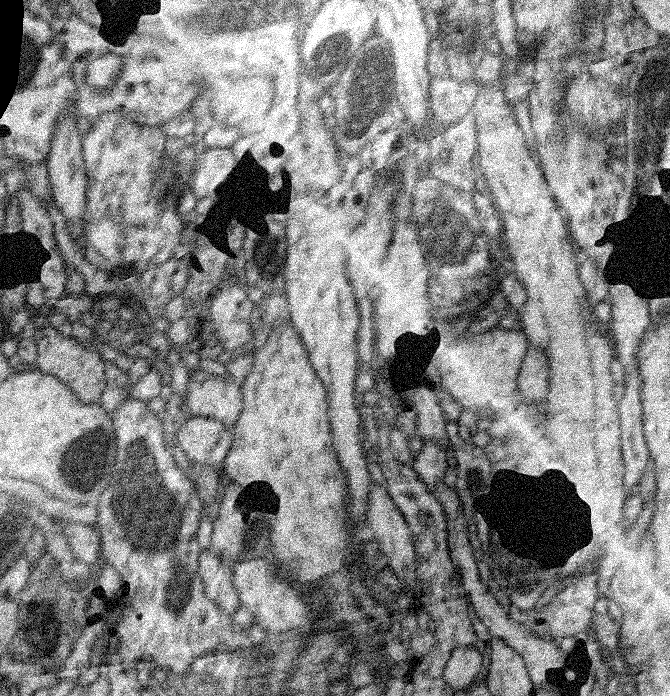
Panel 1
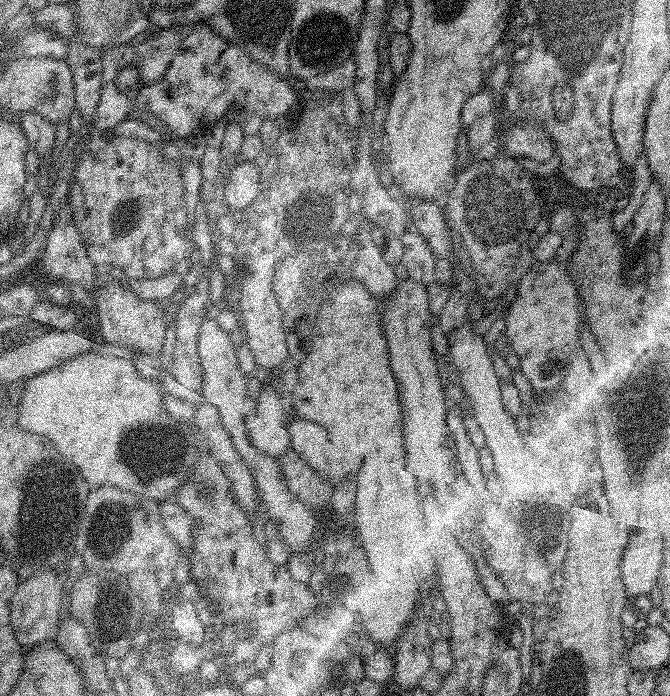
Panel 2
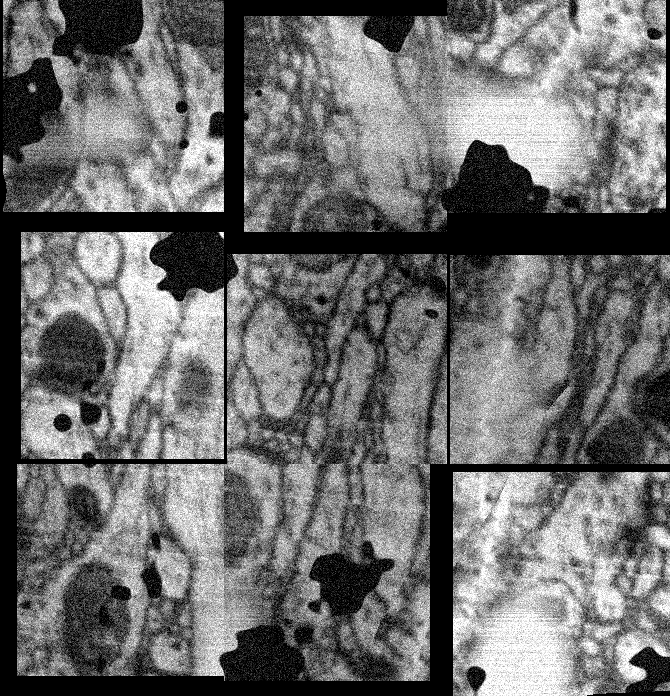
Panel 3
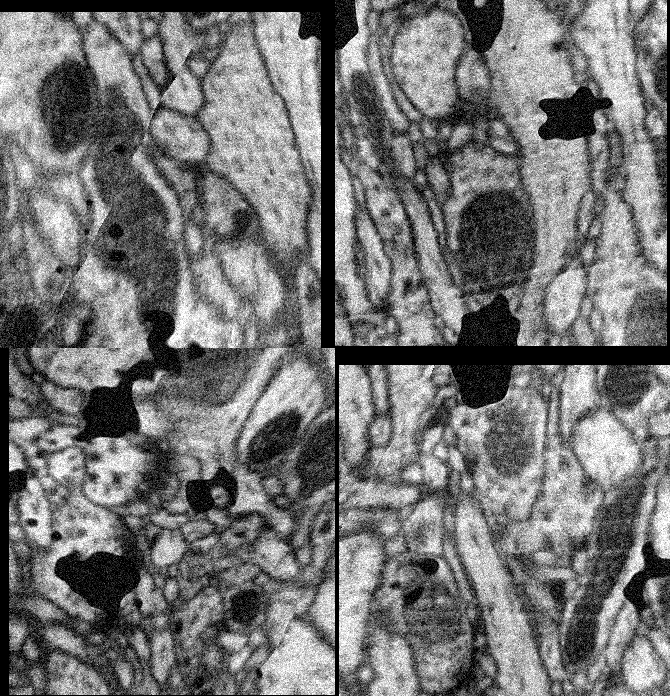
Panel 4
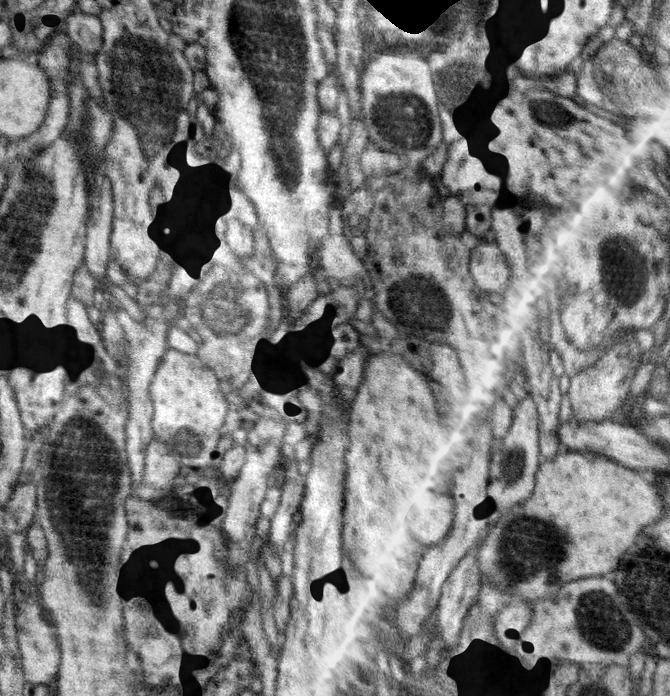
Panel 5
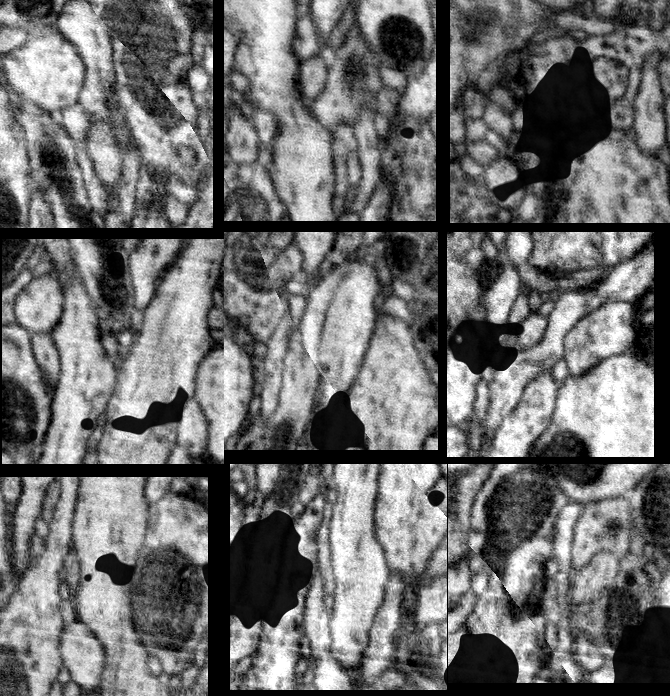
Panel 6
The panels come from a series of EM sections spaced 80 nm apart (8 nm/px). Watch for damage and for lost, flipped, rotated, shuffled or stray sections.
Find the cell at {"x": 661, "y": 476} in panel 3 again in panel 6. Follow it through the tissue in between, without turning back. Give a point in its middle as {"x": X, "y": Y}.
{"x": 564, "y": 523}

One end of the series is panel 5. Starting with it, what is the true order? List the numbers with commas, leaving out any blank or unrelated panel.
5, 2, 3, 6, 4, 1

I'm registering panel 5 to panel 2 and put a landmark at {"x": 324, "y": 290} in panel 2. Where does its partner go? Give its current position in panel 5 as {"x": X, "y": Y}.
{"x": 414, "y": 372}

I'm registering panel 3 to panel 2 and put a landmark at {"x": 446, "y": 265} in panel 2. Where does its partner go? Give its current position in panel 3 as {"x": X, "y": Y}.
{"x": 367, "y": 286}

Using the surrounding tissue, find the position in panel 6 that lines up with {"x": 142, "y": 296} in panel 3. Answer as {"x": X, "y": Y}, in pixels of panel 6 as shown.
{"x": 78, "y": 358}

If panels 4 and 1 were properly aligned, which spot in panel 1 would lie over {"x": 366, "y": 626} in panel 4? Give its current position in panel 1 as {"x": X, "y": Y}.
{"x": 387, "y": 260}

